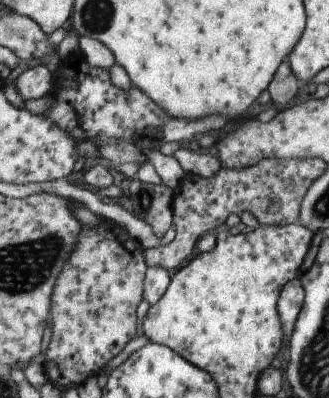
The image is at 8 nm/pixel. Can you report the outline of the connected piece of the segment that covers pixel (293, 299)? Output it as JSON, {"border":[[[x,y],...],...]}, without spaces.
{"border":[[[297,277],[287,279],[277,300],[279,320],[283,324],[283,337],[289,338],[293,334],[295,321],[303,306],[304,298],[305,290],[301,286],[301,280]]]}

